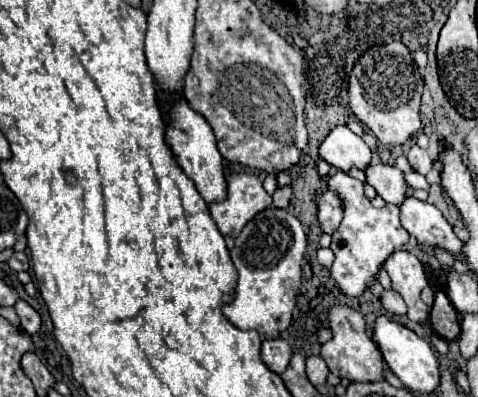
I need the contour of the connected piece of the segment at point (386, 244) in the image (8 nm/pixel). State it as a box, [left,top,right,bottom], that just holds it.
[327,171,409,297]

